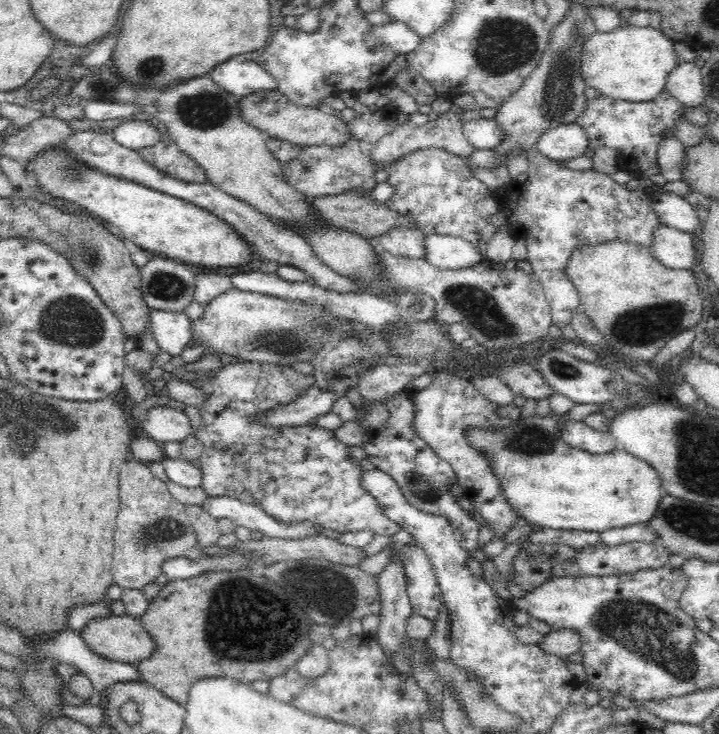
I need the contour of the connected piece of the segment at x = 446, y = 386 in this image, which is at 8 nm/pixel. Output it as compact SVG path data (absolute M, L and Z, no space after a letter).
M444 370L434 374L428 387L410 393L410 399L415 411L412 424L414 433L424 439L438 457L451 464L457 476L457 484L463 488L466 504L474 507L480 516L489 522L494 535L502 536L520 517L502 497L500 483L490 467L488 457L470 447L464 435L464 428L502 428L508 425L509 421L496 416L494 410L497 406L478 392L470 378L461 378Z

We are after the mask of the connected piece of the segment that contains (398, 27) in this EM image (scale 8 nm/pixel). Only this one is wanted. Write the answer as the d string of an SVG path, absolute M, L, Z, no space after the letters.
M389 21L384 24L372 26L368 32L364 32L364 41L370 47L388 47L392 53L412 52L421 36L410 30L410 27L402 22Z

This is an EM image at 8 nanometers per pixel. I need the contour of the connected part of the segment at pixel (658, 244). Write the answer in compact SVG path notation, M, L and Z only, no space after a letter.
M660 225L652 232L650 254L667 268L693 269L698 261L698 249L692 244L692 234Z

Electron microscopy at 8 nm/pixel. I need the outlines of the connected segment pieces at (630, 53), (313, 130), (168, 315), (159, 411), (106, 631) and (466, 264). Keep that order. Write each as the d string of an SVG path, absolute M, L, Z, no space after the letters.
M632 25L618 26L610 32L594 31L586 38L580 50L580 77L584 79L586 86L595 88L600 95L630 102L646 102L656 98L665 89L664 82L668 72L678 64L674 57L672 45L674 40L664 34L664 30L652 28L640 28Z
M254 90L246 96L239 96L240 117L257 128L266 138L286 141L298 147L338 147L350 140L353 131L345 123L325 109L314 106L298 106L278 90Z
M150 308L148 317L148 330L160 351L176 356L190 344L190 317L182 311Z
M168 405L150 407L140 424L148 437L161 444L175 440L180 442L193 432L186 414Z
M129 615L93 618L79 634L95 654L128 665L147 660L156 651L154 640L145 632L140 622Z
M424 235L422 259L426 259L439 270L460 270L475 266L483 257L465 238L450 235Z

